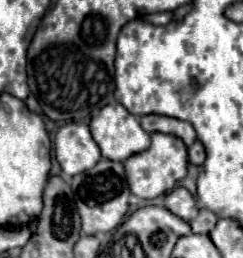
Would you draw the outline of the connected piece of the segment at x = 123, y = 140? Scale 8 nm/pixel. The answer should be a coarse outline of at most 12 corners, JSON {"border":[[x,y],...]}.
{"border":[[110,103],[90,121],[102,157],[126,161],[150,147],[138,117]]}

